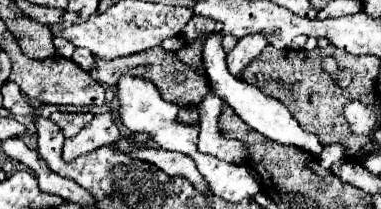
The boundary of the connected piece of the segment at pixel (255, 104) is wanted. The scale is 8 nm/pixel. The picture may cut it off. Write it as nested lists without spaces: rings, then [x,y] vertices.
[[[216,22],[214,36],[206,38],[204,42],[204,50],[202,50],[202,60],[206,64],[206,72],[208,72],[208,80],[210,80],[210,86],[212,90],[234,110],[238,118],[242,118],[252,130],[264,134],[266,138],[274,140],[274,142],[280,142],[280,144],[294,145],[313,156],[319,156],[323,150],[323,146],[320,143],[318,137],[315,134],[308,134],[300,128],[300,124],[292,118],[292,114],[286,110],[286,106],[282,106],[282,102],[262,94],[260,89],[256,86],[246,84],[246,82],[240,82],[240,80],[234,80],[234,76],[228,74],[226,70],[226,52],[222,52],[222,36],[220,31],[224,25],[222,22]]]

